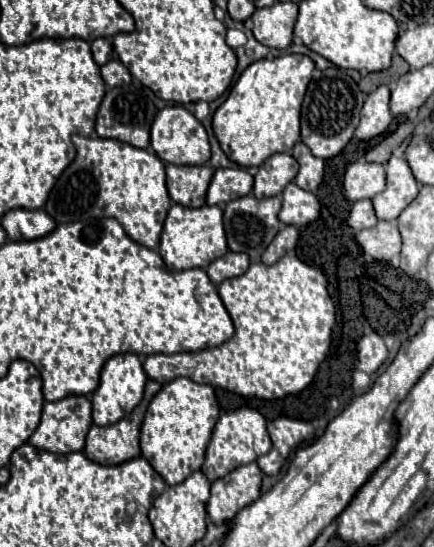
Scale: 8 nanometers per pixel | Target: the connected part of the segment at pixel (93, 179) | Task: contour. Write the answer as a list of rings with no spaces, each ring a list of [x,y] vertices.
[[[73,135],[71,139],[77,149],[77,157],[51,189],[45,211],[57,223],[113,217],[123,225],[125,233],[133,241],[149,249],[157,249],[163,221],[171,207],[163,161],[153,151],[137,149],[117,139],[83,135]]]

